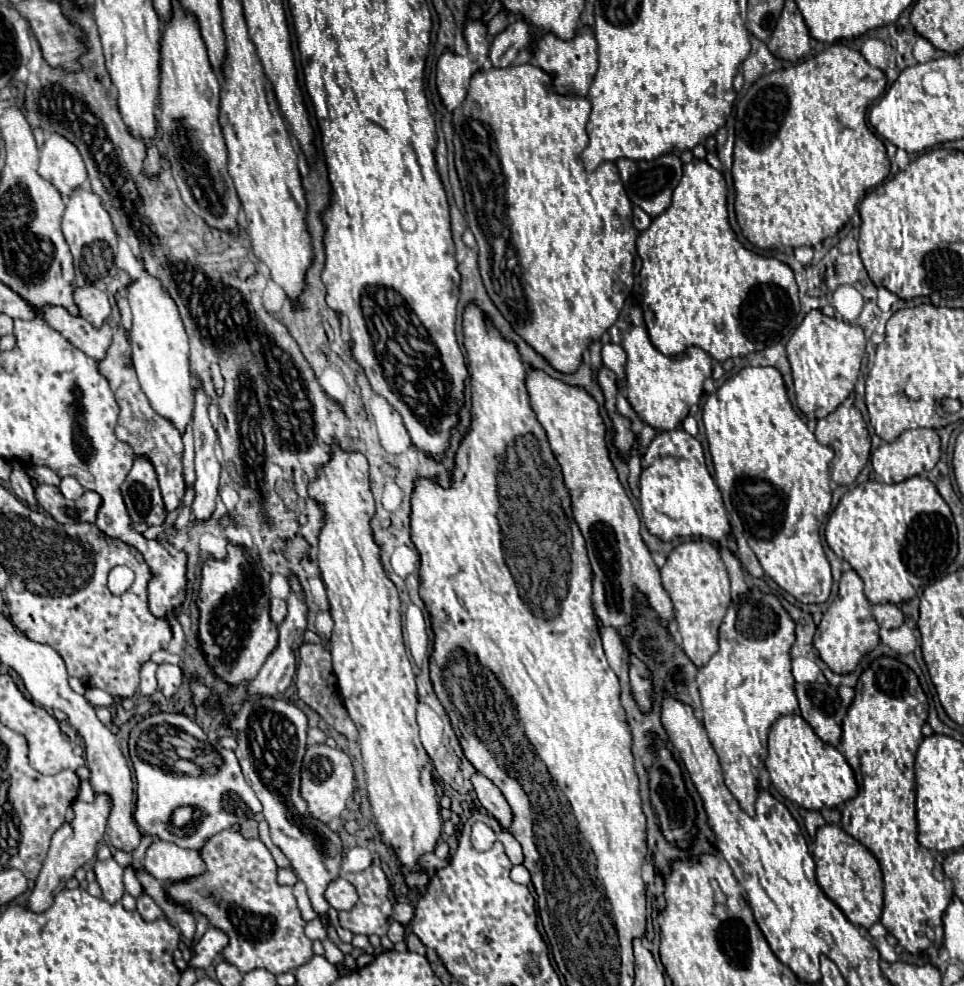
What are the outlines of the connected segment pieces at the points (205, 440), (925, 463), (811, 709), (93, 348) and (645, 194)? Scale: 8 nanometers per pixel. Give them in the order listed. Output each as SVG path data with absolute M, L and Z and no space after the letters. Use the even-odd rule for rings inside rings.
M199 390L195 394L195 416L193 416L193 436L195 436L195 498L191 512L195 522L205 522L215 510L215 498L219 490L219 462L215 456L217 434L211 426L207 414L209 398Z
M917 428L917 430L905 430L895 442L883 442L871 454L871 464L883 482L893 484L893 482L903 482L911 476L927 474L929 470L935 468L935 464L939 462L939 456L941 456L941 442L937 432L929 428Z
M795 684L799 698L799 712L811 724L815 734L831 744L839 746L841 742L841 720L847 712L843 706L837 688L829 684Z
M53 306L45 308L45 320L49 320L49 324L55 330L59 330L71 344L75 344L95 362L101 362L105 358L113 336L111 326L105 324L105 328L97 330L85 318L69 316L65 308L53 308Z
M663 154L657 160L629 160L629 158L619 158L617 162L623 186L627 190L629 200L643 208L651 218L659 216L661 212L665 212L665 208L669 208L669 200L673 194L673 188L677 188L681 176L683 176L683 162L679 160L677 154Z

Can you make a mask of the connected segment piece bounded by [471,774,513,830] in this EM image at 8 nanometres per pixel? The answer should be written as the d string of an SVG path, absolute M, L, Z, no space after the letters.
M473 774L471 784L473 784L473 790L477 794L481 808L485 808L487 814L495 816L497 822L503 826L503 830L507 830L511 826L513 814L511 814L509 804L505 802L505 796L501 794L501 790L483 774Z

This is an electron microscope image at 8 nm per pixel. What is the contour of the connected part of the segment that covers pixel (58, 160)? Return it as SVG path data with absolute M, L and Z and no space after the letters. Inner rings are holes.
M49 134L39 156L39 176L49 180L61 196L71 196L87 184L87 170L81 156L63 136Z

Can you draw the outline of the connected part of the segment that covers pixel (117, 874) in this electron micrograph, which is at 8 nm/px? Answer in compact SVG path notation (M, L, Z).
M111 858L111 860L97 860L93 864L93 870L95 870L95 876L97 876L97 882L103 890L103 898L109 902L109 904L117 904L121 900L121 896L125 894L125 888L123 888L123 868Z

